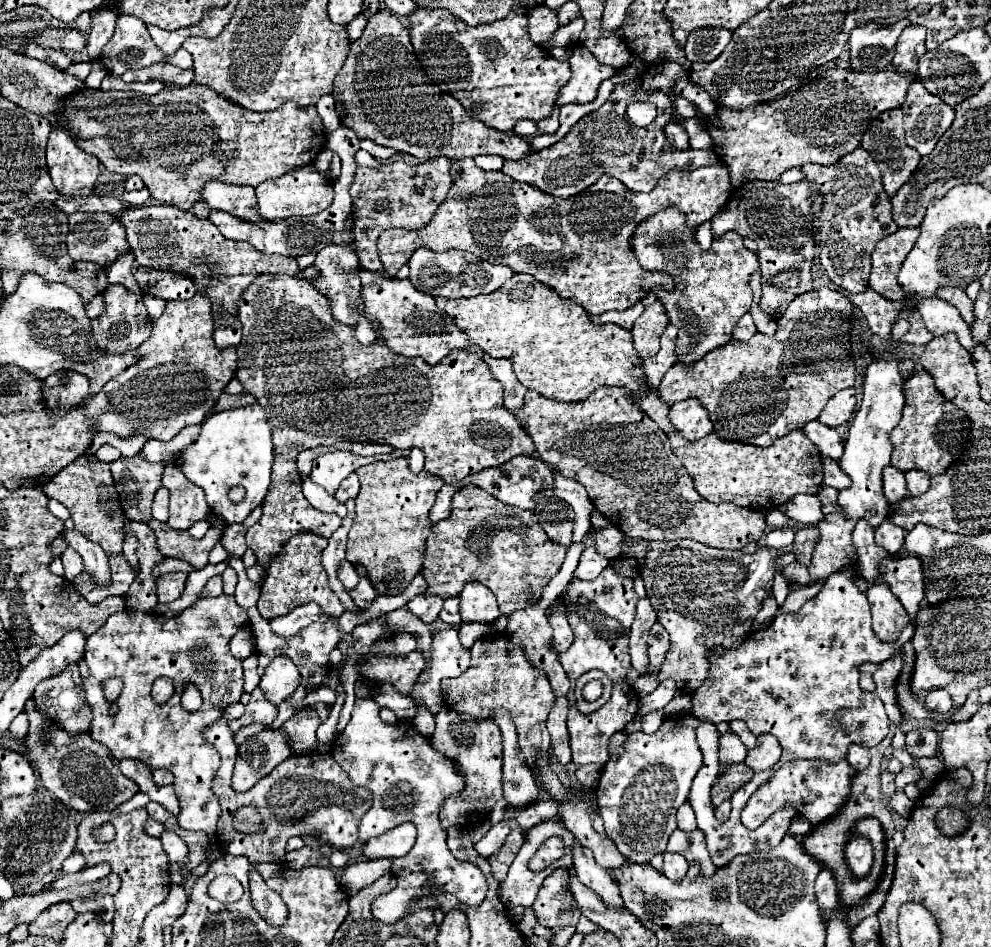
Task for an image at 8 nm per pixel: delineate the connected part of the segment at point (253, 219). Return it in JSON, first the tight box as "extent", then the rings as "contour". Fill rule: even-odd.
{"extent":[202,182,264,224],"contour":[[[208,182],[202,200],[210,208],[226,210],[232,216],[250,222],[250,224],[262,224],[264,220],[254,212],[256,200],[254,200],[254,188],[252,186],[230,186],[222,182]]]}

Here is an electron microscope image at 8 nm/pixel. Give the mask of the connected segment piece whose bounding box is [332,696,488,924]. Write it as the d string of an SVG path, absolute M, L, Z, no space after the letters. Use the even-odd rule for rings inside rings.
M356 698L356 704L354 704L354 710L352 710L352 718L346 726L346 730L334 740L334 746L332 746L332 758L348 772L348 776L352 778L354 784L358 786L366 786L370 788L372 796L374 796L374 804L370 808L370 812L364 814L362 822L360 822L360 842L366 842L370 836L382 836L384 832L392 830L394 826L398 824L404 824L404 822L414 822L417 830L417 838L414 846L410 852L402 857L393 860L392 872L396 872L396 888L390 892L390 894L384 894L380 896L374 904L372 904L372 914L378 916L378 920L382 920L382 924L394 924L398 920L402 920L410 908L416 904L422 906L422 908L430 908L434 910L434 904L436 900L432 898L434 890L442 890L442 892L450 892L454 894L462 904L466 906L478 906L484 896L486 896L486 890L488 890L488 884L486 884L486 878L484 874L480 872L480 868L472 866L470 862L458 862L452 852L448 850L446 846L446 830L440 826L440 820L438 820L438 810L440 810L440 804L452 796L452 794L458 794L464 790L464 780L462 776L458 776L454 772L454 766L452 762L436 752L430 744L428 738L424 738L416 726L412 722L396 722L396 724L384 724L378 716L380 712L380 706L374 702L374 698Z

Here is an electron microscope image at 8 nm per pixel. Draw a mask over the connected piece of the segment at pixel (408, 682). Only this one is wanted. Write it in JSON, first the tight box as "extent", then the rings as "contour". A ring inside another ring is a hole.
{"extent":[362,650,424,696],"contour":[[[414,650],[406,656],[384,656],[370,654],[362,664],[362,676],[374,682],[390,682],[404,696],[410,696],[414,682],[424,670],[424,656],[420,650]]]}

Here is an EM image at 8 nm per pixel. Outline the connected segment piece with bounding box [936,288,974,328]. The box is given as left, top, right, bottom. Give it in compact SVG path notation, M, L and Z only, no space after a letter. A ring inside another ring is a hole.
M938 288L936 296L950 302L950 304L954 304L960 310L962 318L972 328L972 324L974 324L974 302L966 296L966 292L962 288Z

